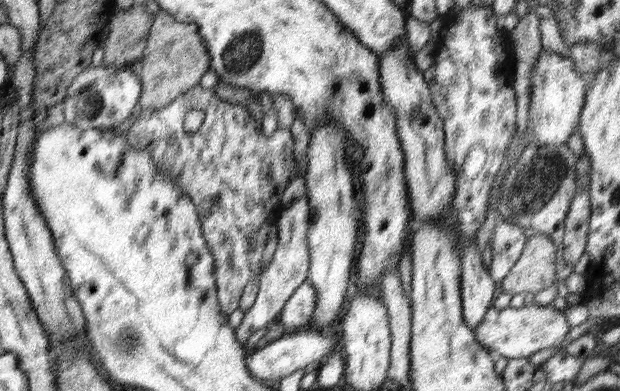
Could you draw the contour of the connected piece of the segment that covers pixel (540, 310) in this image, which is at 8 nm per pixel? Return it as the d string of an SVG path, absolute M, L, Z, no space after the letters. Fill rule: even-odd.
M533 303L519 309L511 306L504 309L489 308L481 323L474 327L474 334L475 339L496 357L528 359L541 349L557 347L567 337L570 329L561 311L550 305L537 306Z

